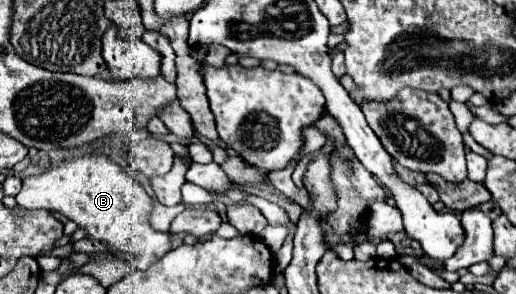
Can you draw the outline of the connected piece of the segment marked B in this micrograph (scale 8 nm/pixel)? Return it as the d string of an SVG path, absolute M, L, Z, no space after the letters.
M104 154L70 158L40 174L26 176L22 180L22 190L16 194L16 202L28 210L46 208L50 212L62 212L84 228L88 238L102 240L116 252L130 254L134 258L132 264L138 270L146 270L172 248L170 234L152 230L148 222L150 196L146 190L136 184L118 162Z

